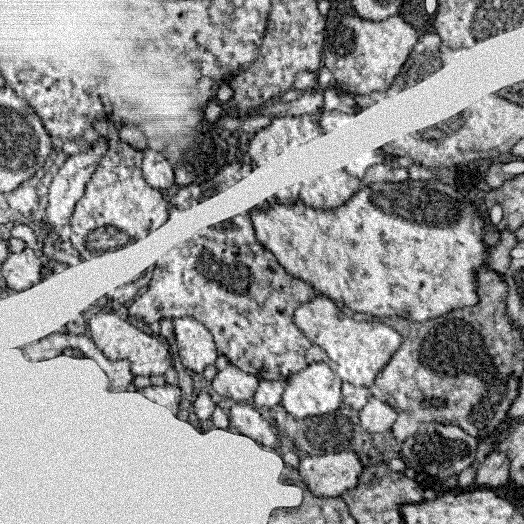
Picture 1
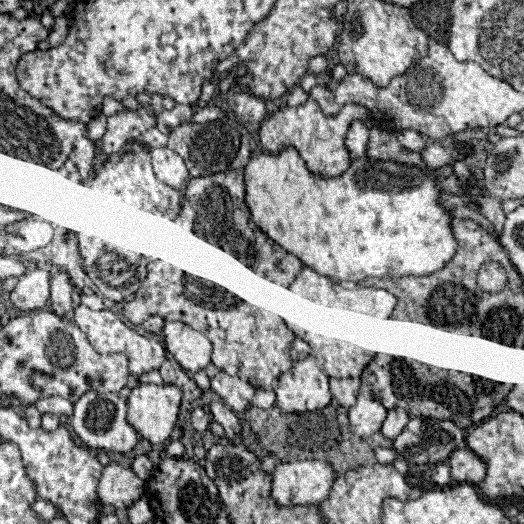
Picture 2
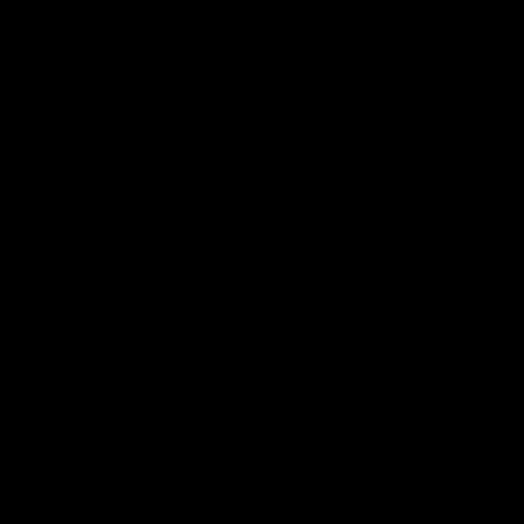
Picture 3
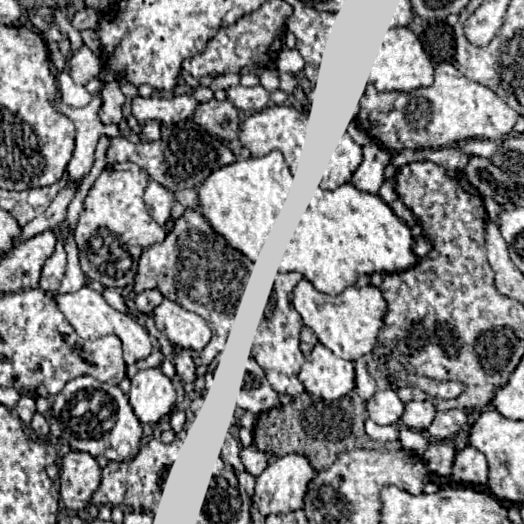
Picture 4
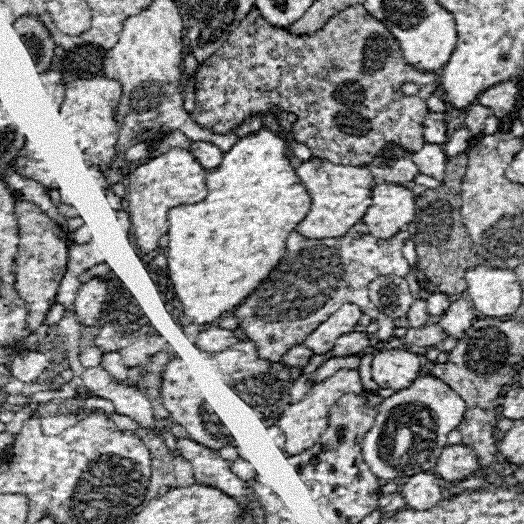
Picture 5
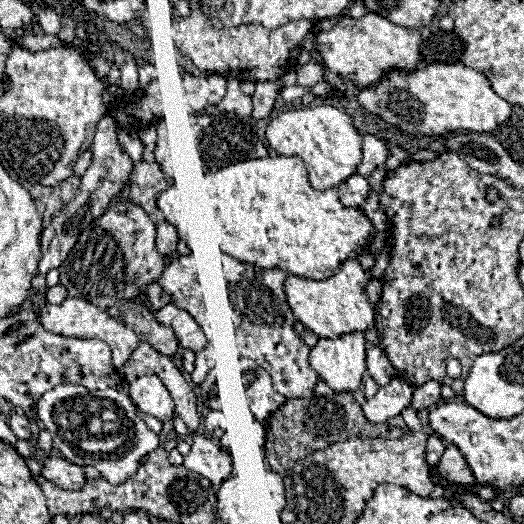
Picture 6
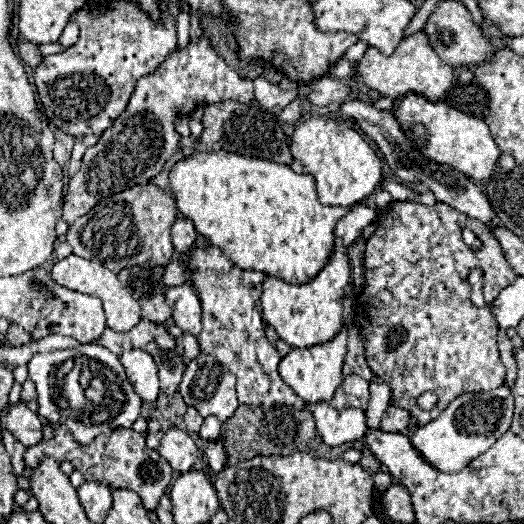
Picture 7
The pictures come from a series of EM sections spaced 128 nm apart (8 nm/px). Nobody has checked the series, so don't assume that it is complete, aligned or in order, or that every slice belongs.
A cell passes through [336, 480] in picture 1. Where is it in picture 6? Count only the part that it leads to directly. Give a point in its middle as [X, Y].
[240, 505]

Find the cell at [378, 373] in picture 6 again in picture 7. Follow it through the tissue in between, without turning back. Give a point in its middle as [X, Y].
[358, 396]

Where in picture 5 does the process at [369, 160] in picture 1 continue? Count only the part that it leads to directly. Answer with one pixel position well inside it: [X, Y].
[210, 156]

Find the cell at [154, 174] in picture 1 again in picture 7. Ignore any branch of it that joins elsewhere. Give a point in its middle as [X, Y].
[184, 236]

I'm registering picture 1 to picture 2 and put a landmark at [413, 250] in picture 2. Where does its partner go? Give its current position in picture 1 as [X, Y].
[419, 285]

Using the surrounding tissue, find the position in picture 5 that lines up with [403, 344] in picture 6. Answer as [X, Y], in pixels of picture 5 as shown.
[373, 137]

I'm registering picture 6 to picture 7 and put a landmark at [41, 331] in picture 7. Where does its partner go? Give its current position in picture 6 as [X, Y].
[39, 380]

